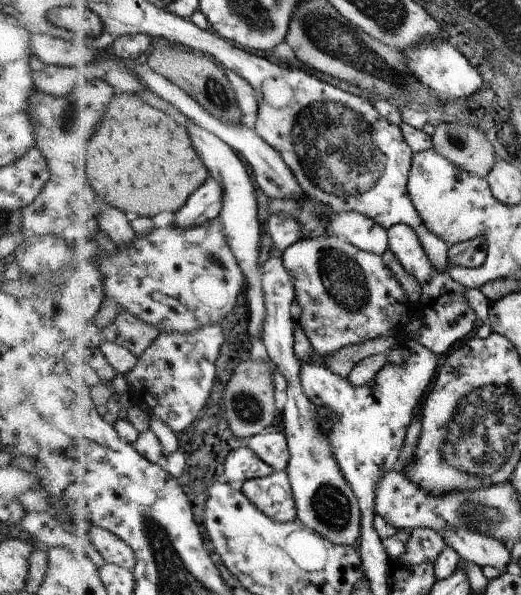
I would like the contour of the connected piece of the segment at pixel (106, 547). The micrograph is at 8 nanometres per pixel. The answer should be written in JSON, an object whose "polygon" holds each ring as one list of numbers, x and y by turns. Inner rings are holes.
{"polygon":[[92,526,88,537,108,563,118,564,133,571,138,565,139,559,136,549,116,532,100,526]]}

